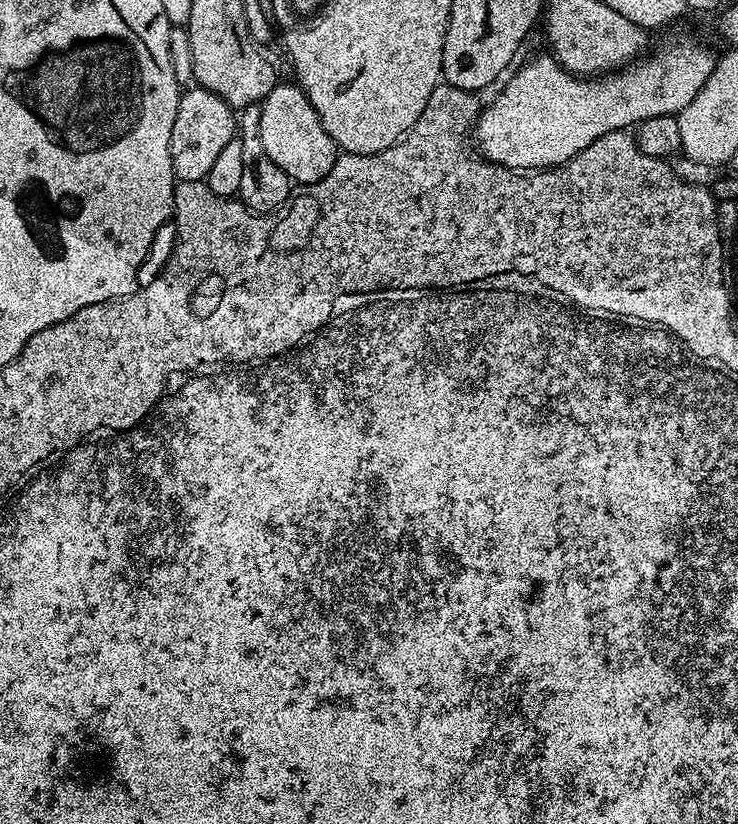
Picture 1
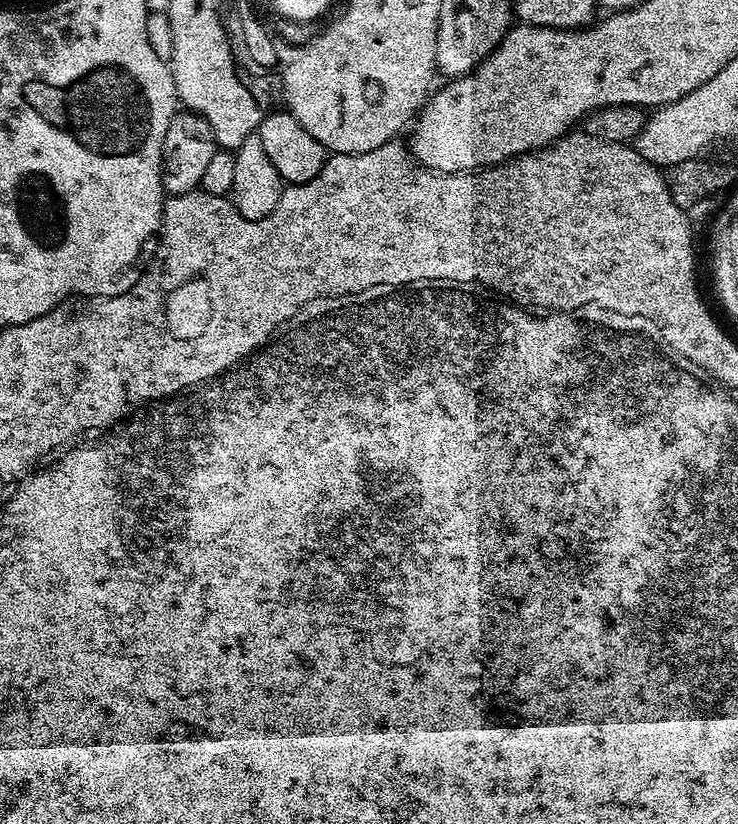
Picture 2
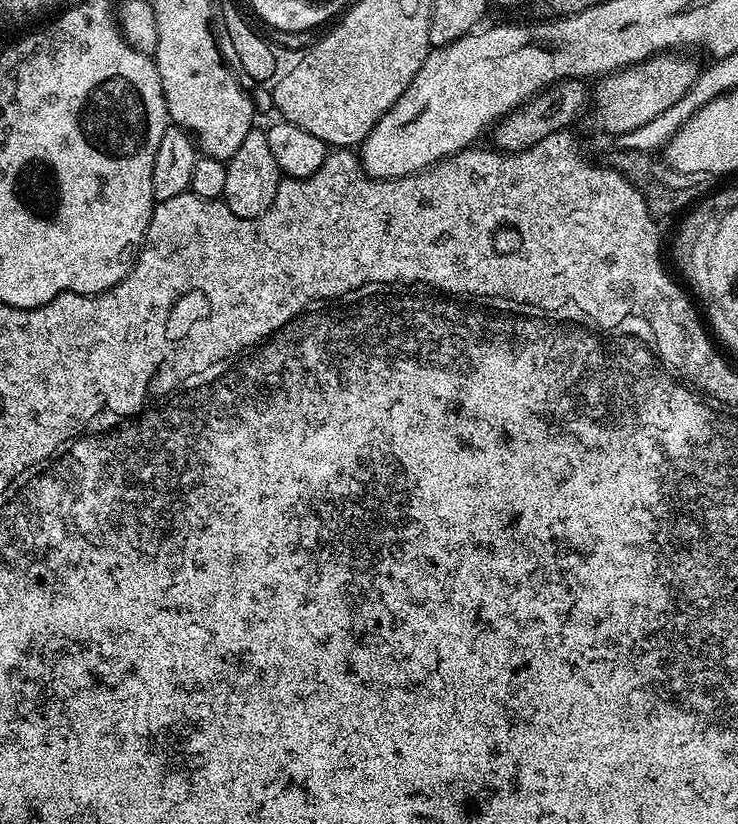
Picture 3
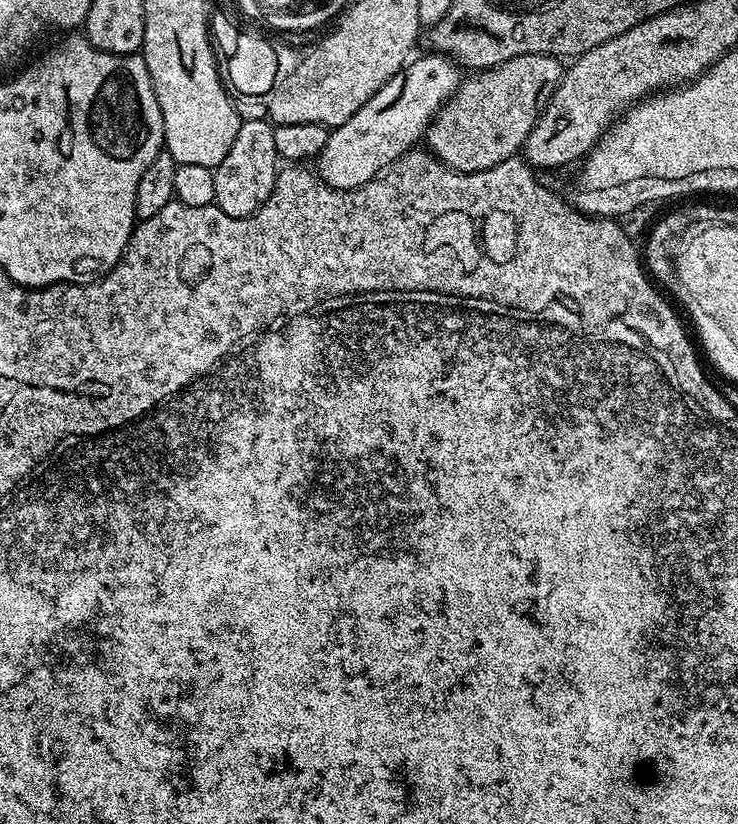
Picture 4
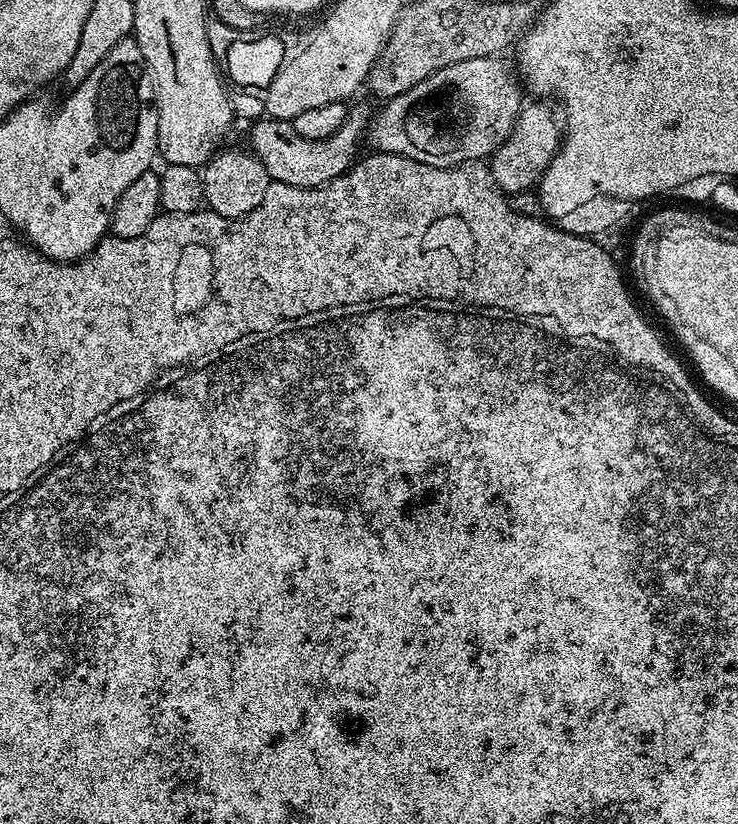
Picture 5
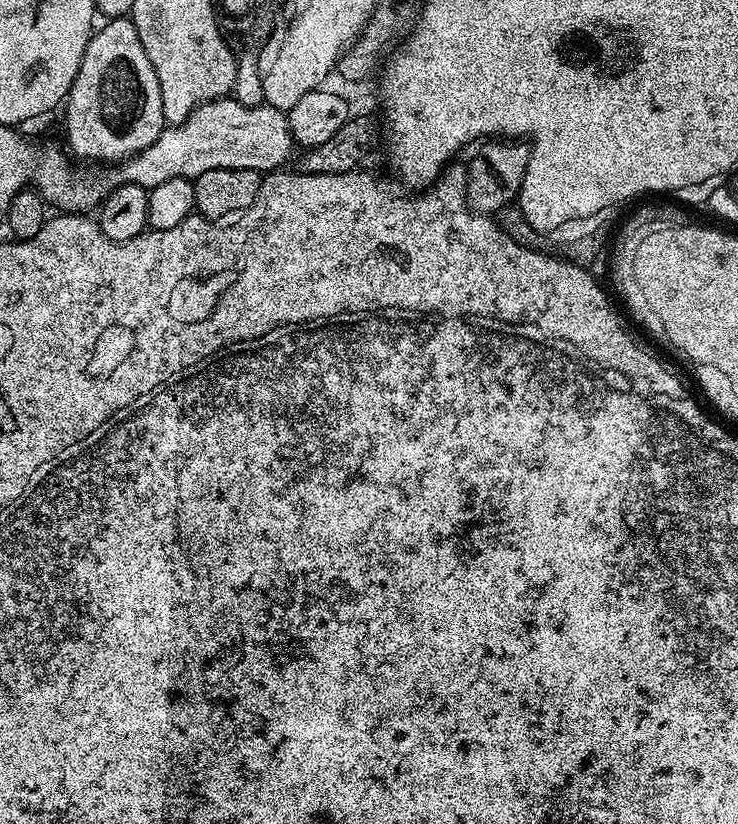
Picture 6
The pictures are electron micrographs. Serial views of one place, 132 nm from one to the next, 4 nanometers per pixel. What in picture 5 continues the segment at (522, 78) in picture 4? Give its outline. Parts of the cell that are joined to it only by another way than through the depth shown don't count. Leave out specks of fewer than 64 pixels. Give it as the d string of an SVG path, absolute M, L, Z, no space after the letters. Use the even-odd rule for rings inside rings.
M503 55L483 56L482 58L466 58L466 62L454 62L454 66L442 66L442 70L434 70L434 74L430 74L430 78L426 78L422 82L418 82L418 86L414 86L410 90L406 90L397 96L389 96L383 101L384 104L375 113L371 113L366 129L366 144L372 152L385 152L386 154L398 154L406 158L414 158L414 162L422 162L426 166L434 166L435 168L456 168L460 164L470 164L473 162L487 161L502 146L502 142L506 142L506 138L512 132L514 122L520 116L522 107L522 99L520 100L520 92L522 93L522 80L518 75L517 69L512 68L504 61Z

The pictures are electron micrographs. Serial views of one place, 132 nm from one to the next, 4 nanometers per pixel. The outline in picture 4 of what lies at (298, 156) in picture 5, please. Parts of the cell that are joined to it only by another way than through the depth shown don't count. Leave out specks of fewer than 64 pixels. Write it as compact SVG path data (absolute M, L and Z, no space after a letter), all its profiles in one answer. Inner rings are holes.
M427 55L405 64L354 118L329 131L326 146L314 161L314 171L325 184L338 190L361 188L425 139L428 123L456 93L462 79L461 69L452 57Z

